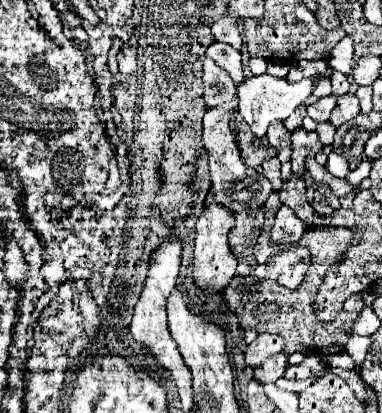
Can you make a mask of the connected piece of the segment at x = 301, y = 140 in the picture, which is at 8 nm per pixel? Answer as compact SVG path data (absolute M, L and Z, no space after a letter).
M296 128L292 132L292 172L296 176L306 178L306 158L314 158L322 150L322 142L318 138L318 132L306 132L304 128Z

